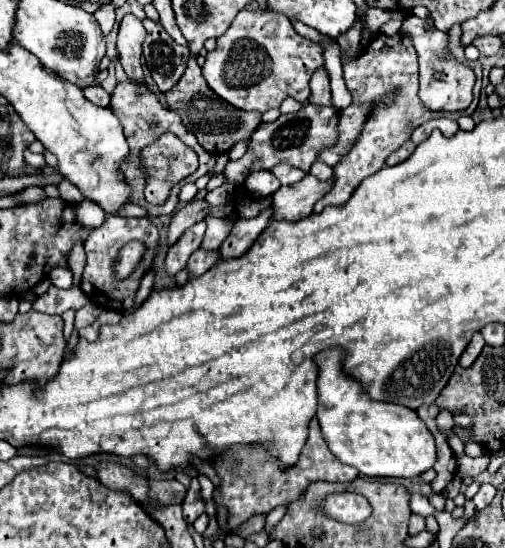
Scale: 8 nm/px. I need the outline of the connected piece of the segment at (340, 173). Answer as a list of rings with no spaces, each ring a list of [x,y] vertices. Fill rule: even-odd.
[[[397,32],[393,36],[387,34],[375,34],[373,40],[369,42],[369,46],[363,50],[363,54],[359,58],[351,58],[343,64],[343,78],[345,84],[353,96],[353,104],[373,104],[373,112],[367,116],[365,126],[357,138],[357,142],[353,144],[353,148],[333,166],[333,188],[315,204],[315,212],[323,210],[325,206],[333,206],[333,204],[343,204],[351,192],[359,186],[359,182],[375,172],[379,172],[385,166],[385,160],[391,152],[395,152],[397,148],[401,148],[401,144],[405,144],[413,130],[417,126],[421,126],[423,122],[431,120],[431,118],[439,118],[439,116],[447,116],[457,120],[459,116],[467,114],[471,116],[473,110],[477,108],[479,102],[479,92],[481,92],[481,64],[479,62],[469,62],[469,66],[473,68],[477,82],[475,82],[475,98],[471,102],[469,108],[459,112],[433,112],[429,108],[425,108],[425,104],[421,104],[421,98],[417,96],[419,92],[419,64],[417,64],[417,52],[413,48],[413,40],[409,34],[405,32]],[[391,96],[391,102],[385,102],[385,98]]]

